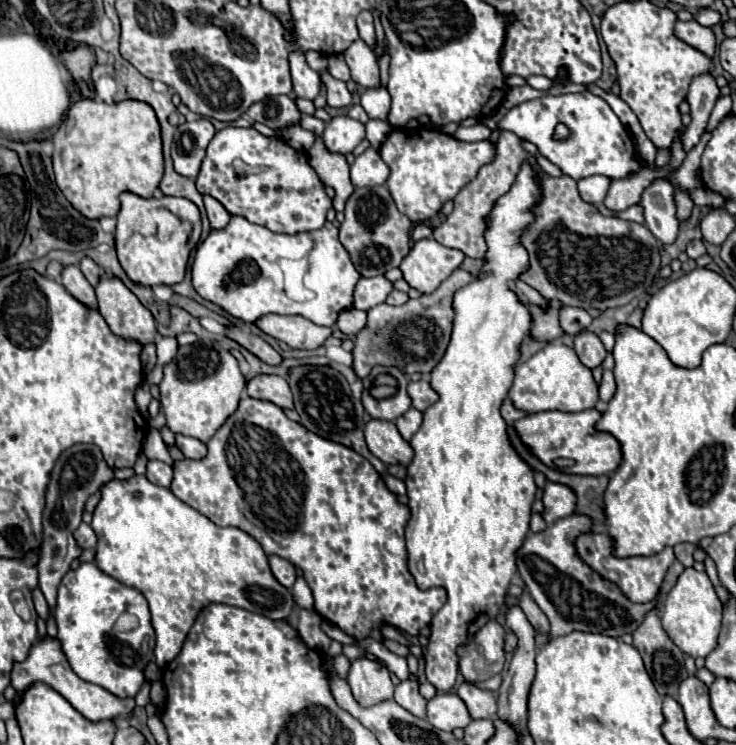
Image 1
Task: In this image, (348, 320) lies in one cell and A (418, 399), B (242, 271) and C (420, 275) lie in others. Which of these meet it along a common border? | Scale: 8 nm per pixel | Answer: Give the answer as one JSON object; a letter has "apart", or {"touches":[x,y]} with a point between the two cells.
{"A":"apart","B":{"touches":[341,312]},"C":"apart"}

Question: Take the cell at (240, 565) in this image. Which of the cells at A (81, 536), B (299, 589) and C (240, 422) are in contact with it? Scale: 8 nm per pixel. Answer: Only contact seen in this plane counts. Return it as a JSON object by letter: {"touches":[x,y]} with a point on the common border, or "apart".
{"A":{"touches":[95,536]},"B":{"touches":[294,598]},"C":{"touches":[218,524]}}

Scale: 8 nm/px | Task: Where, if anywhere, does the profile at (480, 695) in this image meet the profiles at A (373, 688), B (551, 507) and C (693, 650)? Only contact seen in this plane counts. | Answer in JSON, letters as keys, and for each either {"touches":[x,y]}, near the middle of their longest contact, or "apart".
{"A":"apart","B":"apart","C":"apart"}

